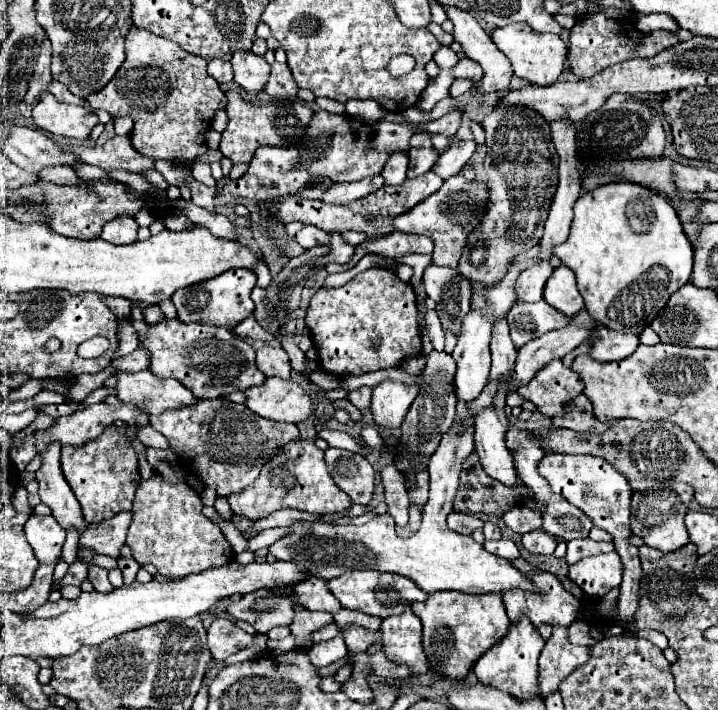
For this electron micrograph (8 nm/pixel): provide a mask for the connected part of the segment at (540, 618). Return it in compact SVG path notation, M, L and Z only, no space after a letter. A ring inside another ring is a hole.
M538 572L536 576L530 576L532 582L544 592L544 594L528 594L528 592L520 592L520 590L512 590L512 592L504 592L504 606L508 612L508 618L512 624L516 624L522 616L526 616L536 628L540 624L550 624L550 626L570 626L580 610L580 600L574 598L568 590L562 588L562 584L558 582L558 578L550 572Z

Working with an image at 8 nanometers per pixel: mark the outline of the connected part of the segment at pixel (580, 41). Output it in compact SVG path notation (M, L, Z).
M602 12L596 14L584 14L576 20L574 28L570 30L570 48L568 48L568 62L570 70L578 78L592 78L606 66L630 60L630 58L652 58L660 54L666 48L672 48L680 42L676 32L668 30L654 30L650 34L642 34L636 28L630 28L626 20L620 18L608 18Z

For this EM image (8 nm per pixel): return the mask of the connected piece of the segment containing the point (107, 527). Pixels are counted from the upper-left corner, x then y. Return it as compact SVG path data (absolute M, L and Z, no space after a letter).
M120 512L100 524L90 524L82 536L80 546L92 548L98 554L106 554L112 558L120 556L120 548L126 542L128 526L132 522L132 512Z

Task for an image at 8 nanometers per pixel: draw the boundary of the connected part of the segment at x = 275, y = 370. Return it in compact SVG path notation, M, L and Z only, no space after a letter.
M264 346L256 352L256 366L264 376L278 376L288 380L290 378L290 360L284 348Z

